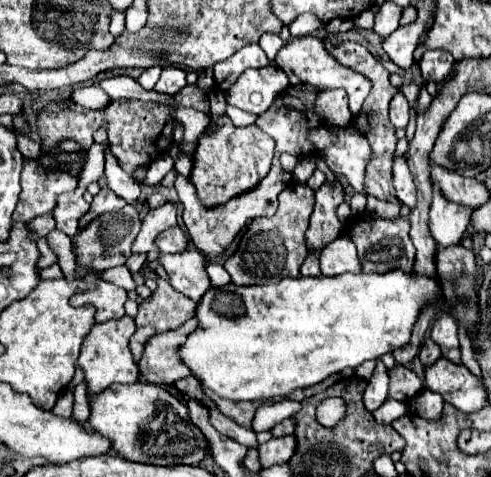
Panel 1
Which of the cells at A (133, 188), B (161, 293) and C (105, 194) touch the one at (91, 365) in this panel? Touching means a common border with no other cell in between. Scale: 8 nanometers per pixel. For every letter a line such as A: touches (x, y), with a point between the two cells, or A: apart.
A: apart
B: touches (129, 346)
C: apart

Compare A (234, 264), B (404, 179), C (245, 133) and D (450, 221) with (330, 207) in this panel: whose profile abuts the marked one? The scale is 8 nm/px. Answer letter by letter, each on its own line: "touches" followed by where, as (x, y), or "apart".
A: touches (308, 224)
B: apart
C: apart
D: apart

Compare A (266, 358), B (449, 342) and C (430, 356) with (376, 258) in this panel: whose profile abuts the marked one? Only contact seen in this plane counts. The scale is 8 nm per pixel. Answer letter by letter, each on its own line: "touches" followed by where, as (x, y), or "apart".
A: touches (388, 271)
B: apart
C: apart

